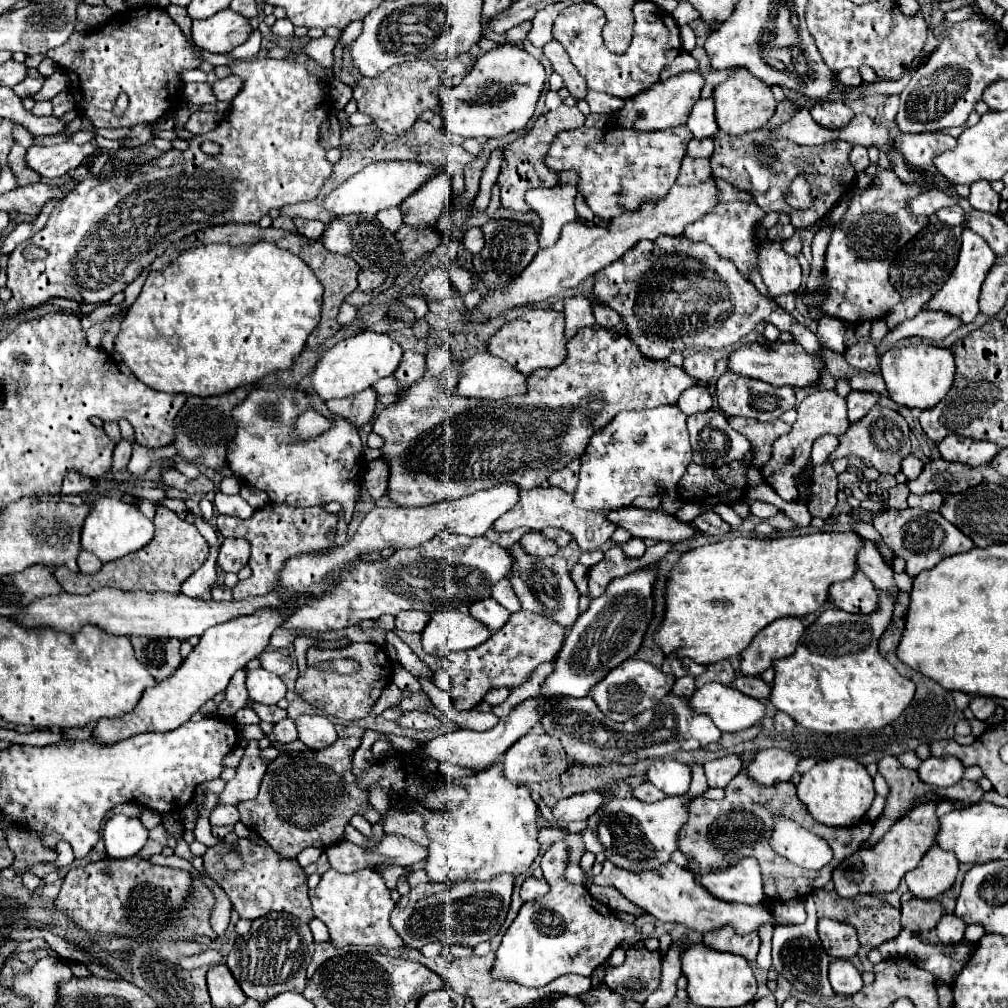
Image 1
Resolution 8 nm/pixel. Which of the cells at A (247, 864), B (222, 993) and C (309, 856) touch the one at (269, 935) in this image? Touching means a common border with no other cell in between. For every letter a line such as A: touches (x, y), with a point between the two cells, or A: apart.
A: touches (284, 912)
B: touches (236, 980)
C: apart

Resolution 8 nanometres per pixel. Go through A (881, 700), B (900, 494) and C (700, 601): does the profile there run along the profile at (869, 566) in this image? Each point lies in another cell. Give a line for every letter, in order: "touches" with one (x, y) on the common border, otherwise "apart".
A: touches (890, 593)
B: apart
C: touches (857, 554)

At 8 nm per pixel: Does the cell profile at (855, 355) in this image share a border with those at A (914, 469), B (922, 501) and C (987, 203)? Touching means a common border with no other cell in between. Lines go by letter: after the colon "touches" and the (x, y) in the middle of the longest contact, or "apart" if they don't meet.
A: apart
B: apart
C: apart

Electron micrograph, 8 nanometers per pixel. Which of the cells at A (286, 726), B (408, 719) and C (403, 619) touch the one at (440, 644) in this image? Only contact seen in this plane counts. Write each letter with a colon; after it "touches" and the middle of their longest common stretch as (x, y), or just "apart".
A: apart
B: apart
C: touches (426, 623)

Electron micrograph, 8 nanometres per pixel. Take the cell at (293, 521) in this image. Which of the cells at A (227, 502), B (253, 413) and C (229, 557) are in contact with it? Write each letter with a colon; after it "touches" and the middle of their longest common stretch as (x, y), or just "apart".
A: touches (237, 516)
B: touches (295, 506)
C: touches (247, 541)

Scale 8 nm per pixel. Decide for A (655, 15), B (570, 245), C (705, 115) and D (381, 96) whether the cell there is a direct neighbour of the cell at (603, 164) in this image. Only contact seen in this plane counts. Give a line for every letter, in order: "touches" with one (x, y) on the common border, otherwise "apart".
A: apart
B: touches (642, 203)
C: touches (689, 130)
D: apart

